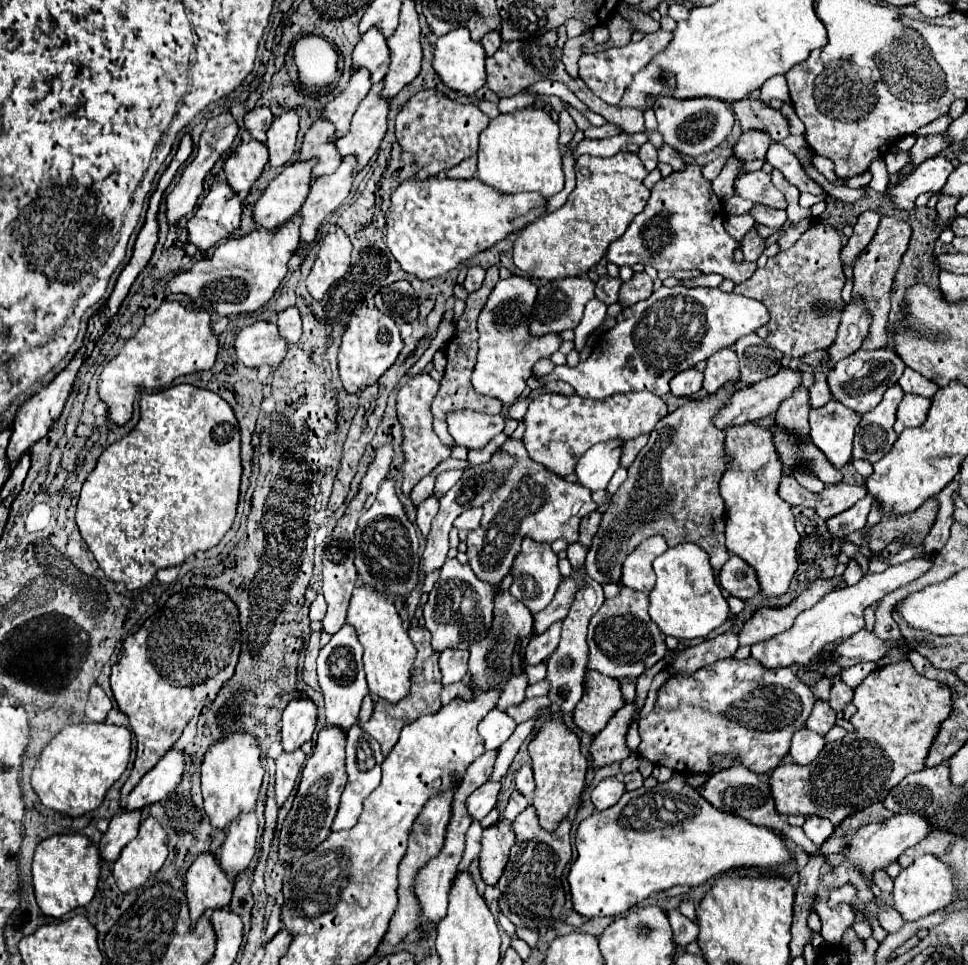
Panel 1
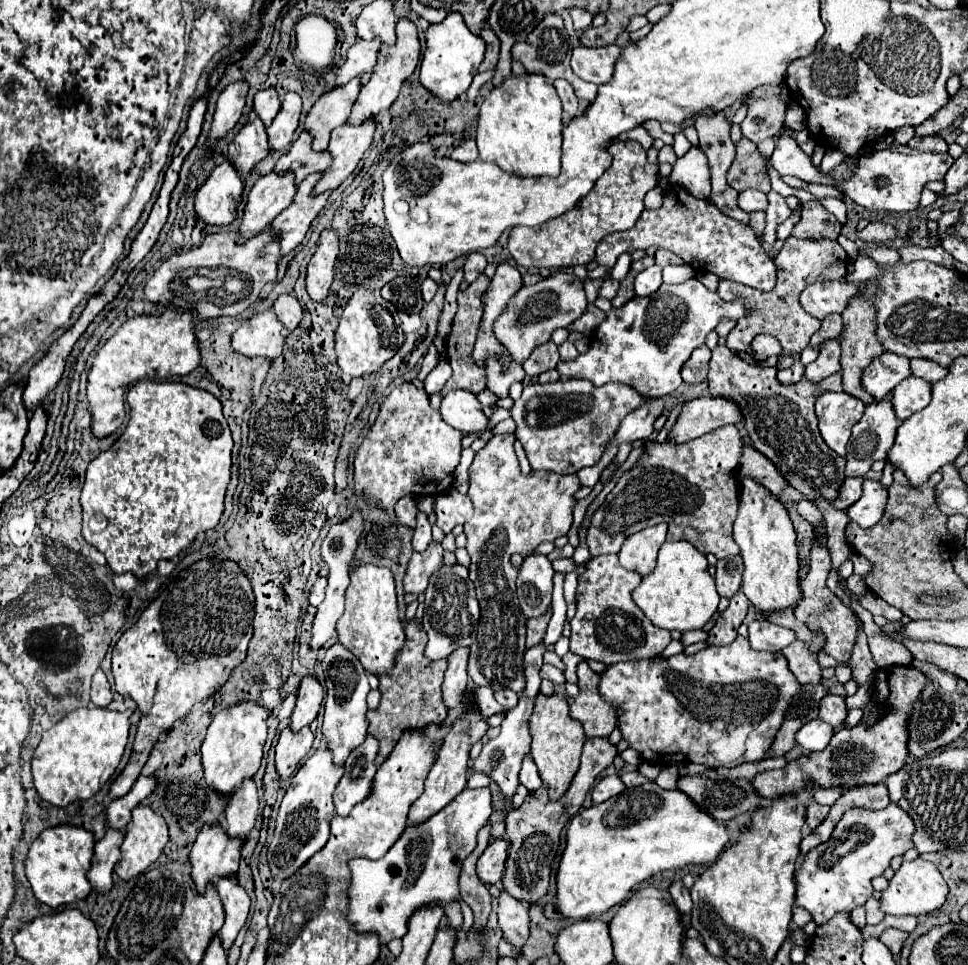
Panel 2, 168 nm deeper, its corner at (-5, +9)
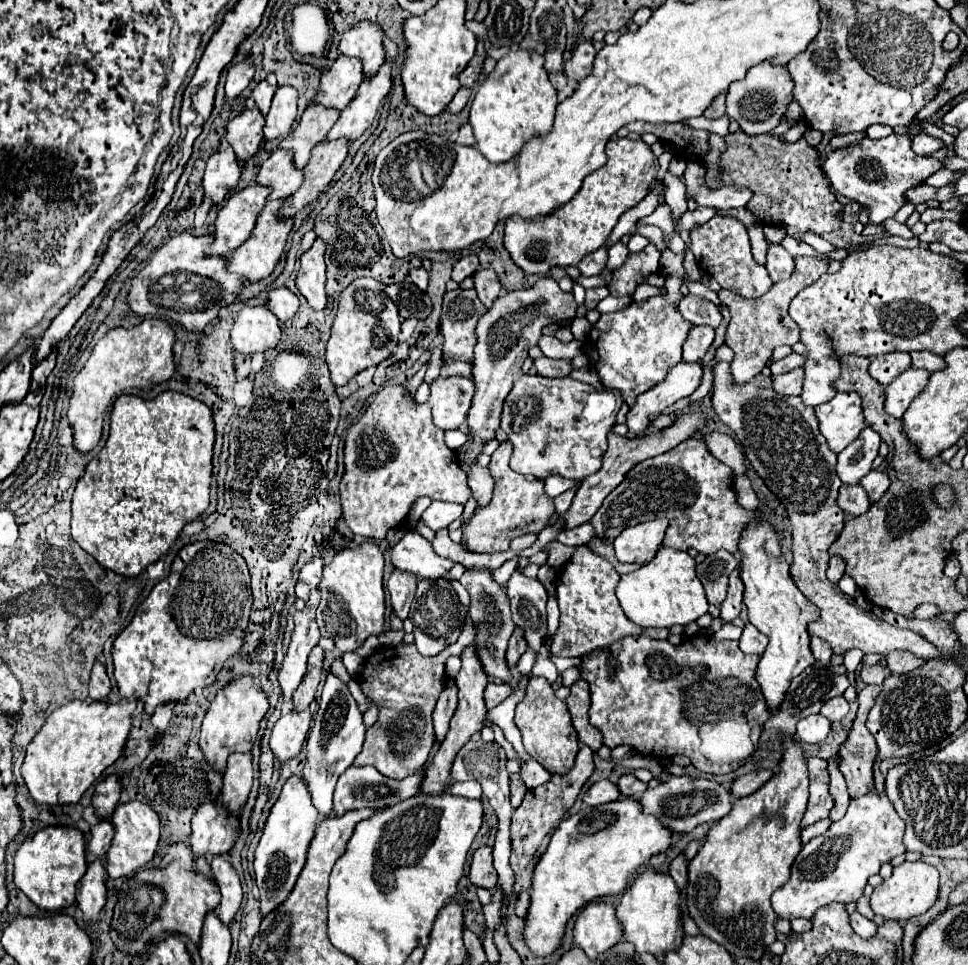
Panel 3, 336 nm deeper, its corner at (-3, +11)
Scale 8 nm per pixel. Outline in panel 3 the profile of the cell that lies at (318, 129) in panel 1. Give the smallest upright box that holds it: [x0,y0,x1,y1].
[257,150,303,200]

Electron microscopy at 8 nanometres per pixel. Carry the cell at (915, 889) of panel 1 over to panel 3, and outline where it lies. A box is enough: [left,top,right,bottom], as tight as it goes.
[871,862,939,920]

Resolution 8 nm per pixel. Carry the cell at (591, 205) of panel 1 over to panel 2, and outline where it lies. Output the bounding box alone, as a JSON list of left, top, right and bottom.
[509,140,657,268]

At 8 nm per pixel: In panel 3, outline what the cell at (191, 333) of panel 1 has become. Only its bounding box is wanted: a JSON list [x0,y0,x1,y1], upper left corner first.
[67,318,175,454]

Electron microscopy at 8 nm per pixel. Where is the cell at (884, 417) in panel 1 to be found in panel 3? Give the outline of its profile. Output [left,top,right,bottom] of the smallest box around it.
[835,426,881,486]

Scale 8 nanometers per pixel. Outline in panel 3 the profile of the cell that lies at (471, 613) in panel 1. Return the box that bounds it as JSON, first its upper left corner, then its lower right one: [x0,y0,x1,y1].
[409,578,467,656]

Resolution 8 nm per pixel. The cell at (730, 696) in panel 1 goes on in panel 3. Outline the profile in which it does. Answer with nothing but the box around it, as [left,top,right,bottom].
[581,636,769,774]

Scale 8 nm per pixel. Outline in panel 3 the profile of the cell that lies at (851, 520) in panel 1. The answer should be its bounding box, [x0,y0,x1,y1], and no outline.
[861,470,889,502]

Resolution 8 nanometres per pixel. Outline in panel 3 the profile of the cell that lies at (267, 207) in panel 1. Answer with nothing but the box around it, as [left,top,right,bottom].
[205,184,269,256]

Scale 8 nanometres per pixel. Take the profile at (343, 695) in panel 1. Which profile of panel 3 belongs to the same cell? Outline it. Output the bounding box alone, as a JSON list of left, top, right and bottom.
[303,674,365,818]

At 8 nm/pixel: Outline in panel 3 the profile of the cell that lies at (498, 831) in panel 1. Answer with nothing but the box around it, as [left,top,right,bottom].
[469,846,497,890]

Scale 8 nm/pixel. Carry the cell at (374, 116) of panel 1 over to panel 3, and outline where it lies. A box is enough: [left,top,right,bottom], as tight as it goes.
[277,140,349,218]

